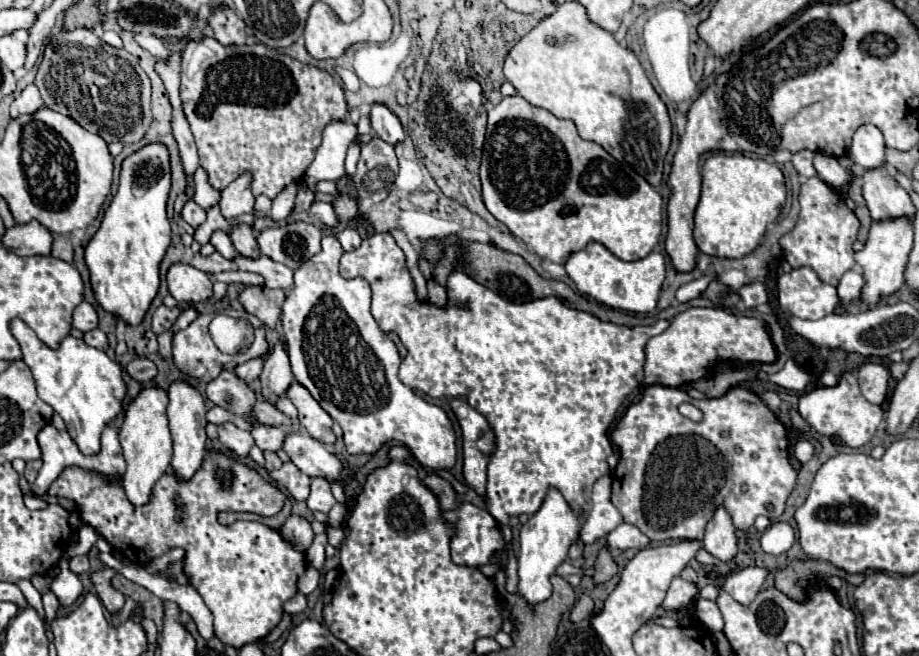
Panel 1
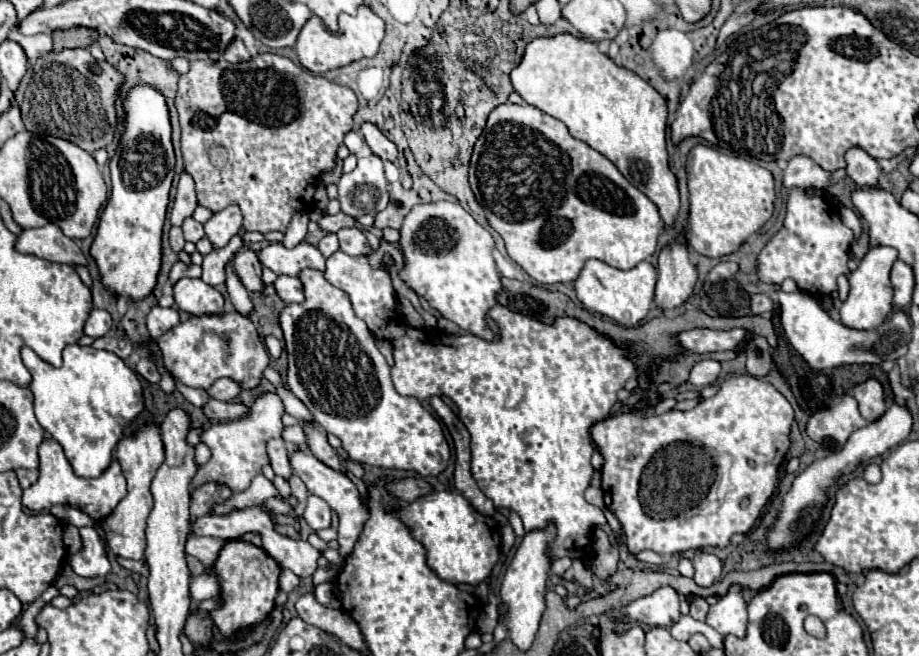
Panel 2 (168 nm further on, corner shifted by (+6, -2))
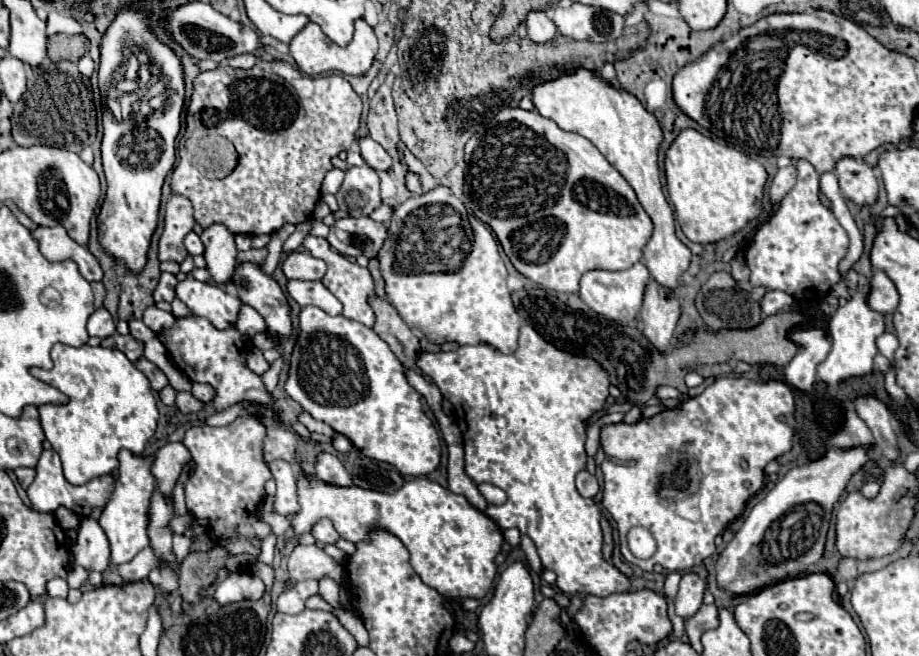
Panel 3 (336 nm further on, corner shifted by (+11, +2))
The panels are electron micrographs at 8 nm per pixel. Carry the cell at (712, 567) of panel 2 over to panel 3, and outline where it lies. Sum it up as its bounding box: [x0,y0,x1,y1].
[675,573,705,621]

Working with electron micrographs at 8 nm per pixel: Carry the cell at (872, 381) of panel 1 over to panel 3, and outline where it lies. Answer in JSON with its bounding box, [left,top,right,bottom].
[855,395,899,463]

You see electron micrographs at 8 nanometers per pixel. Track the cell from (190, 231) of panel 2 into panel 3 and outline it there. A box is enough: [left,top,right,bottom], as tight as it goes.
[185,233,205,255]

